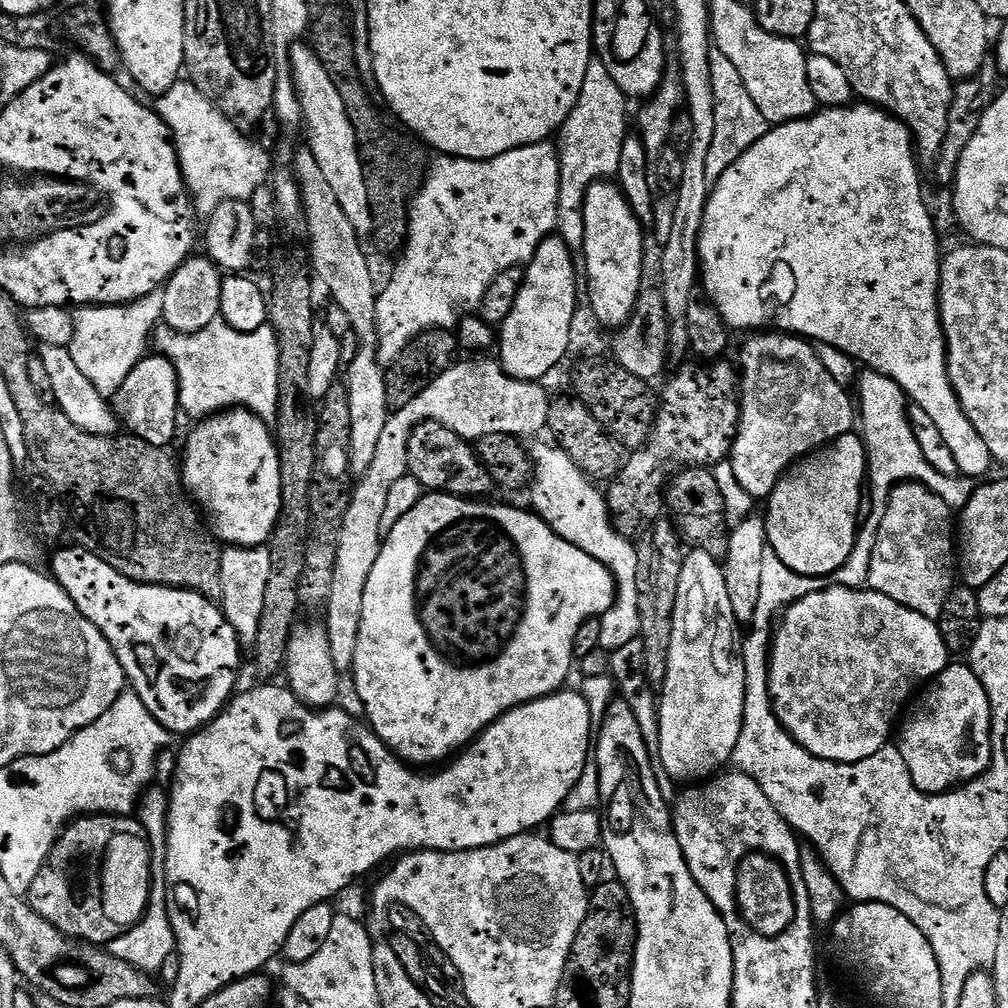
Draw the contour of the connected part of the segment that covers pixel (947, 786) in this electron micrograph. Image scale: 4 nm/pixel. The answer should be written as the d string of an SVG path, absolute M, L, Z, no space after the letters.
M952 662L947 668L942 669L915 697L914 703L907 709L906 715L903 717L903 724L904 729L900 732L898 747L902 758L906 758L906 770L910 770L910 778L914 782L914 786L918 786L918 790L929 794L955 790L970 780L978 779L992 764L990 698L986 698L986 690L982 686L982 682L973 674L967 663Z

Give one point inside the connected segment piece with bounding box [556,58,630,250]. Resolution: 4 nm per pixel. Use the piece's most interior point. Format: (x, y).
(590, 142)

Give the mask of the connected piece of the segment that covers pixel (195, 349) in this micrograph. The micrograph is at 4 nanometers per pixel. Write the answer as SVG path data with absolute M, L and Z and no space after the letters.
M157 290L149 296L143 296L141 300L132 301L131 304L84 306L73 315L74 336L70 345L72 357L78 370L82 370L86 378L90 378L94 390L109 398L115 395L130 372L149 351L148 339L152 336L152 327L157 323L156 333L152 336L153 342L156 343L155 351L176 367L179 407L185 413L188 411L190 415L196 416L195 418L207 418L217 412L245 408L246 411L254 413L259 420L275 421L278 410L278 342L272 327L265 326L253 332L239 332L231 328L223 318L217 318L214 322L210 322L210 326L206 326L206 330L198 330L194 334L182 334L161 322L164 318L163 301L163 291Z

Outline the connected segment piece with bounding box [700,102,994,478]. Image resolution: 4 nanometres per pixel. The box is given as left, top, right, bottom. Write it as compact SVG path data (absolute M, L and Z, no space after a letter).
M853 102L843 108L824 108L814 116L805 120L790 120L786 124L769 127L768 133L718 182L711 185L708 194L708 205L700 231L700 270L702 288L708 300L717 308L729 329L756 328L752 330L783 330L807 338L817 345L829 344L842 350L847 356L859 362L864 368L872 368L878 374L886 374L886 378L894 378L898 386L908 396L912 404L922 406L926 414L942 430L942 438L954 454L954 462L958 462L958 473L961 477L978 478L984 476L994 461L990 454L990 446L978 430L974 430L974 422L966 418L960 405L958 394L948 377L948 344L944 341L944 327L940 321L940 240L936 237L936 228L932 225L932 216L928 213L928 204L924 201L924 188L920 185L921 165L912 138L912 132L896 116L867 102Z

